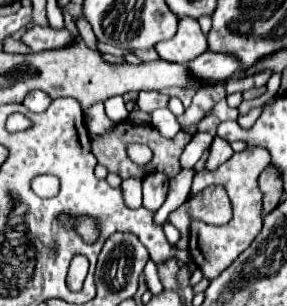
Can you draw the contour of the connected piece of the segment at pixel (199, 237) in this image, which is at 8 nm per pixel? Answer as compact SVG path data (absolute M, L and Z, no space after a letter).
M247 146L241 153L235 153L229 161L225 161L225 165L219 165L215 171L203 169L203 171L195 173L193 193L201 191L207 185L221 185L229 193L231 207L233 207L233 217L227 225L217 227L217 225L205 225L203 221L191 223L189 243L193 239L195 253L193 253L193 245L189 245L189 255L191 255L191 259L195 257L195 265L201 269L205 279L217 277L227 265L233 263L233 259L237 259L239 253L243 253L251 245L251 241L261 231L261 225L263 225L263 217L261 217L263 193L257 187L257 179L265 167L269 165L269 160L271 160L271 157L266 149Z

